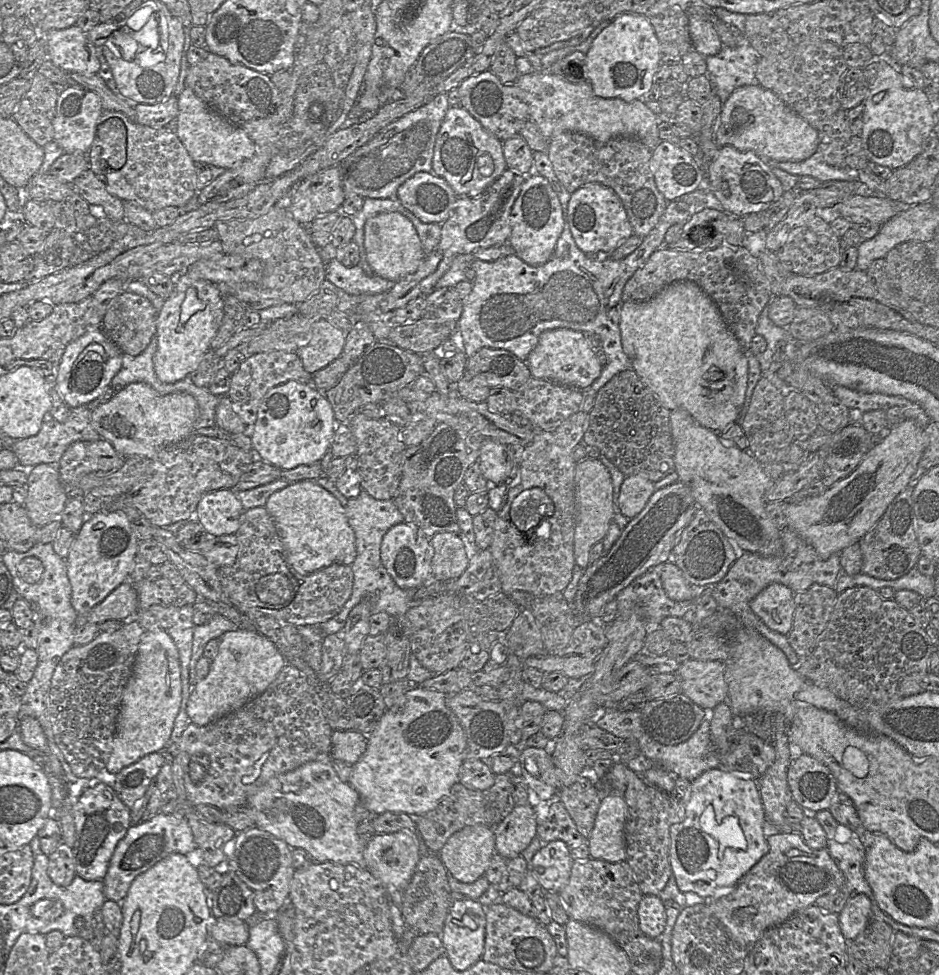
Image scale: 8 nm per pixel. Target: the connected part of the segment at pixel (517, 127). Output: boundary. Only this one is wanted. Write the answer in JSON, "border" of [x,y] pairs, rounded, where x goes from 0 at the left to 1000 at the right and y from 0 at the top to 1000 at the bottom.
{"border":[[[521,71],[496,80],[488,89],[490,109],[496,112],[512,128],[534,145],[554,138],[564,122],[563,111],[555,102],[548,86],[536,86]]]}

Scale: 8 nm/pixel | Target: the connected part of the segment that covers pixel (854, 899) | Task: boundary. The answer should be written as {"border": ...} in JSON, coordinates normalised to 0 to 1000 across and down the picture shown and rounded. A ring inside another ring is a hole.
{"border":[[[921,917],[906,918],[892,942],[899,962],[909,964],[929,942],[928,923]]]}

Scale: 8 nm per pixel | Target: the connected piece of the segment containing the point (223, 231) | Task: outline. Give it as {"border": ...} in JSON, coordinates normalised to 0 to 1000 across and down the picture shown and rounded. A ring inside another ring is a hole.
{"border":[[[293,210],[283,219],[271,225],[234,227],[227,234],[240,261],[279,268],[281,280],[276,292],[296,298],[302,311],[324,310],[347,287],[347,270],[332,246],[329,233],[315,227],[301,210]]]}

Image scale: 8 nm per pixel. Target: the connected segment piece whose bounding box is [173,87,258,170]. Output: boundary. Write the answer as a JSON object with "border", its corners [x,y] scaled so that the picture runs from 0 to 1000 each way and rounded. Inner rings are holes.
{"border":[[[197,89],[190,98],[190,113],[184,133],[209,167],[219,167],[242,174],[268,162],[274,156],[272,146],[259,132],[224,111],[203,90]]]}

